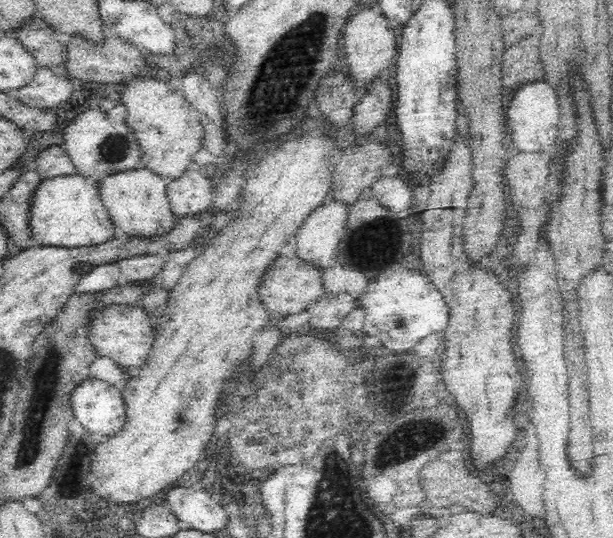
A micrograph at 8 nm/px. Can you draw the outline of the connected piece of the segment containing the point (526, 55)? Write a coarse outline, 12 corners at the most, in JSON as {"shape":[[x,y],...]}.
{"shape":[[539,38],[505,46],[502,85],[507,97],[523,83],[545,79]]}

